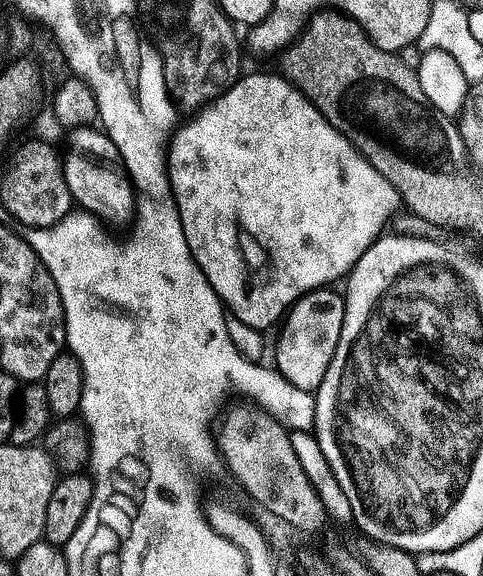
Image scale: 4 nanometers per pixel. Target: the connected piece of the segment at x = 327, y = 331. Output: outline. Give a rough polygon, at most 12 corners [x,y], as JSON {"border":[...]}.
{"border":[[335,290],[295,303],[274,367],[318,393],[337,354],[347,301]]}

